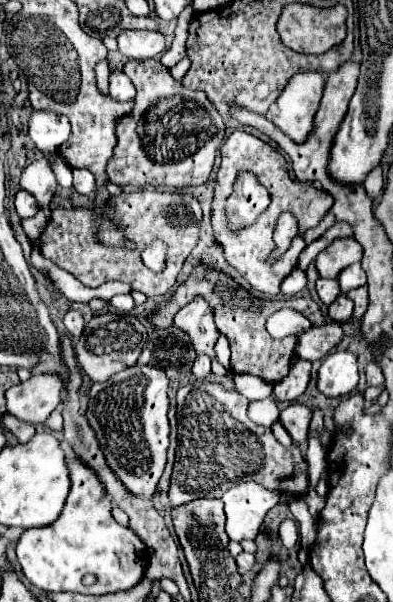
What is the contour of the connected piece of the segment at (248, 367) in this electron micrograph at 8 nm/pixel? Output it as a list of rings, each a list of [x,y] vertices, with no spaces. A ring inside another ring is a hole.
[[[198,260],[194,264],[192,274],[188,276],[186,282],[182,282],[170,296],[168,302],[162,302],[154,308],[154,312],[148,314],[148,322],[154,328],[168,328],[168,320],[174,318],[174,314],[190,304],[196,296],[204,298],[208,302],[208,306],[214,312],[214,322],[216,328],[220,330],[220,334],[224,334],[230,342],[230,350],[232,350],[232,358],[230,358],[230,366],[234,374],[252,374],[262,378],[264,382],[276,384],[280,382],[288,370],[290,370],[290,362],[294,358],[294,350],[296,350],[296,336],[286,336],[284,340],[274,340],[270,338],[268,330],[266,330],[266,318],[282,308],[292,308],[292,310],[300,310],[314,326],[322,326],[326,324],[326,318],[320,312],[320,306],[312,300],[312,298],[290,298],[290,300],[280,300],[280,302],[270,302],[270,300],[260,300],[254,298],[248,290],[244,290],[234,278],[230,278],[228,274],[220,272],[218,268],[208,268],[204,266],[202,260]]]

